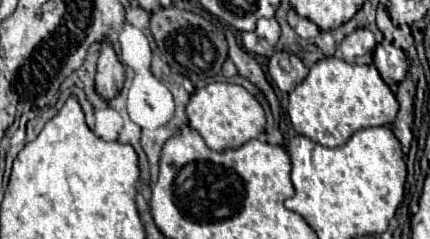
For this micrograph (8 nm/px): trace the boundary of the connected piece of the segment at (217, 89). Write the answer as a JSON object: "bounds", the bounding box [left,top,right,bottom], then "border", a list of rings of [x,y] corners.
{"bounds":[187,83,265,151],"border":[[[211,83],[191,95],[187,103],[189,125],[205,139],[213,151],[237,149],[249,139],[259,137],[265,131],[265,111],[259,101],[241,85],[233,83]]]}

